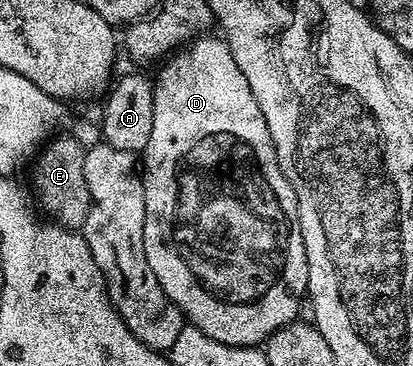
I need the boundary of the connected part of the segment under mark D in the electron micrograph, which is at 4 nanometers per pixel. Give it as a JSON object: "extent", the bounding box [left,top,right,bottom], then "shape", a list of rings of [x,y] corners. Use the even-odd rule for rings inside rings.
{"extent":[141,37,307,348],"shape":[[[200,37],[174,52],[158,68],[159,80],[156,78],[153,83],[153,133],[149,133],[149,145],[141,152],[145,189],[145,261],[149,261],[153,277],[157,277],[161,289],[165,289],[169,301],[182,309],[184,320],[190,326],[201,329],[205,337],[213,337],[213,341],[221,341],[223,345],[258,348],[266,344],[267,338],[277,329],[296,322],[301,293],[307,290],[305,241],[301,237],[297,197],[293,193],[293,185],[289,185],[285,173],[281,173],[275,146],[269,137],[269,125],[265,125],[265,113],[261,113],[257,97],[253,97],[253,89],[249,89],[249,81],[245,81],[245,73],[241,73],[237,61],[233,61],[233,53],[229,53],[227,44],[219,37],[207,38],[211,37]]]}

